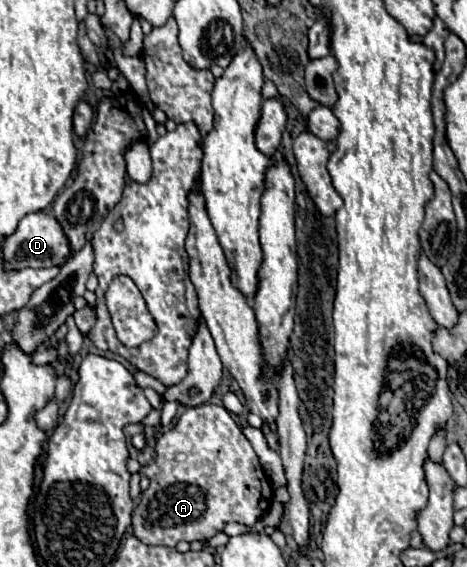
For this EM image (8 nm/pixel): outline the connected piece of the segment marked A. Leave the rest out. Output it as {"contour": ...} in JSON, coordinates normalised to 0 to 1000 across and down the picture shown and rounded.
{"contour":[[[460,713],[400,720],[379,748],[336,772],[332,811],[306,822],[302,836],[323,847],[323,857],[302,871],[285,899],[285,942],[306,959],[323,963],[375,963],[388,952],[439,952],[473,938],[486,921],[512,921],[537,931],[576,899],[585,878],[585,857],[572,847],[537,780],[520,769],[486,720]]]}

